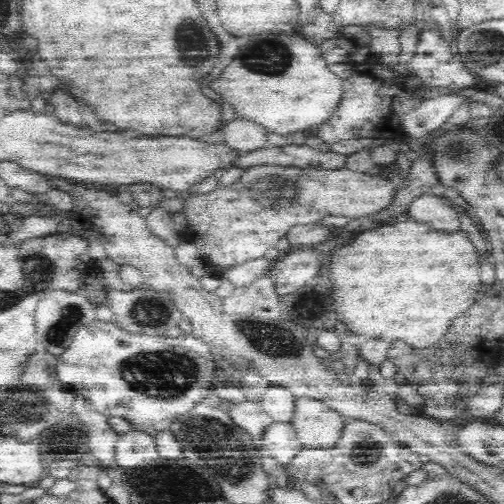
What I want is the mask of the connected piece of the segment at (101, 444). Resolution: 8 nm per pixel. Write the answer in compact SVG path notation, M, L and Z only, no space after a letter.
M82 396L73 398L73 408L78 414L78 420L88 429L90 452L98 458L102 466L110 466L116 470L114 444L119 434L111 427L109 417L90 406Z

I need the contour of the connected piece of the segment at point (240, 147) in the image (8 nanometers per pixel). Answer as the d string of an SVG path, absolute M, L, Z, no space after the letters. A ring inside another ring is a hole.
M252 120L230 121L223 131L223 143L237 153L250 152L251 149L262 148L268 144L265 136L267 131L260 124L254 124Z

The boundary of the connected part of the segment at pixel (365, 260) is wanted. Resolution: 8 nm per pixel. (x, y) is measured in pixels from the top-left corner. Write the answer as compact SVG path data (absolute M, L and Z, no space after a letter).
M409 218L382 225L356 236L348 246L334 250L328 276L334 282L334 300L340 319L351 332L363 338L404 341L416 348L428 348L444 338L452 320L472 307L488 291L481 281L481 260L470 238L458 230L454 234L430 228L426 222Z

